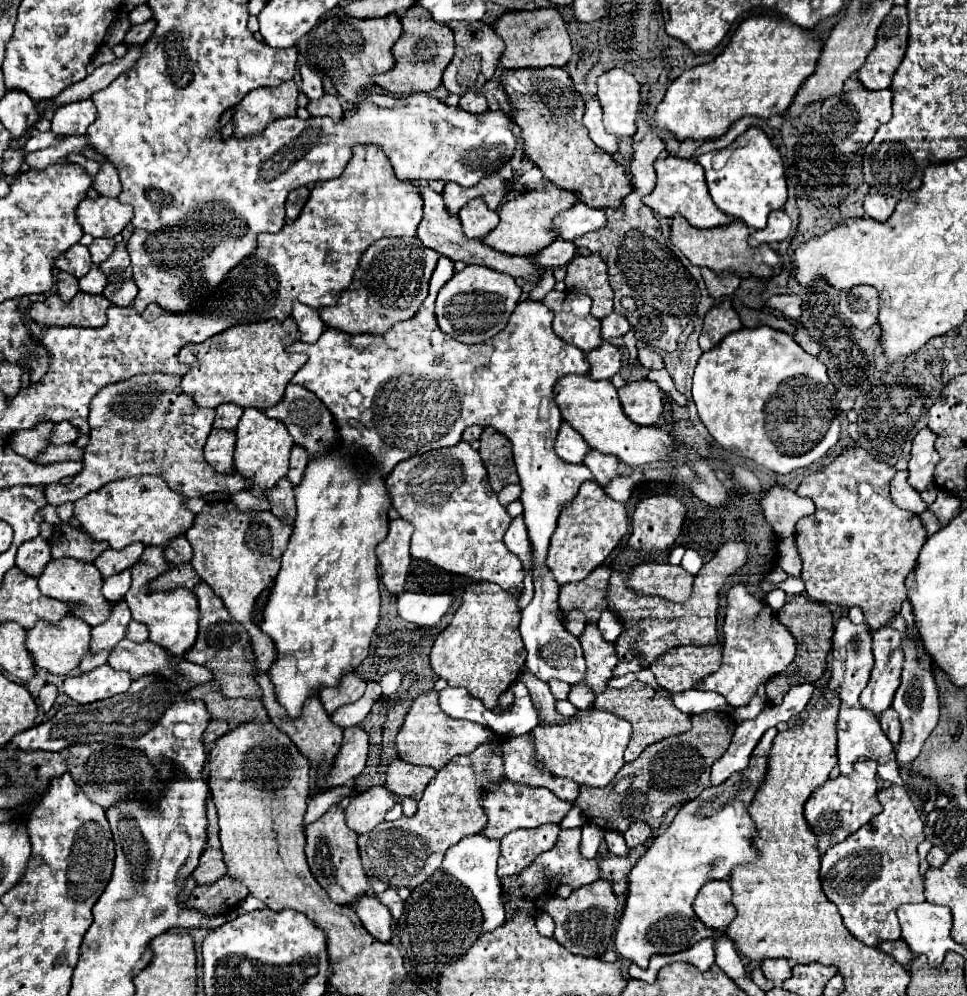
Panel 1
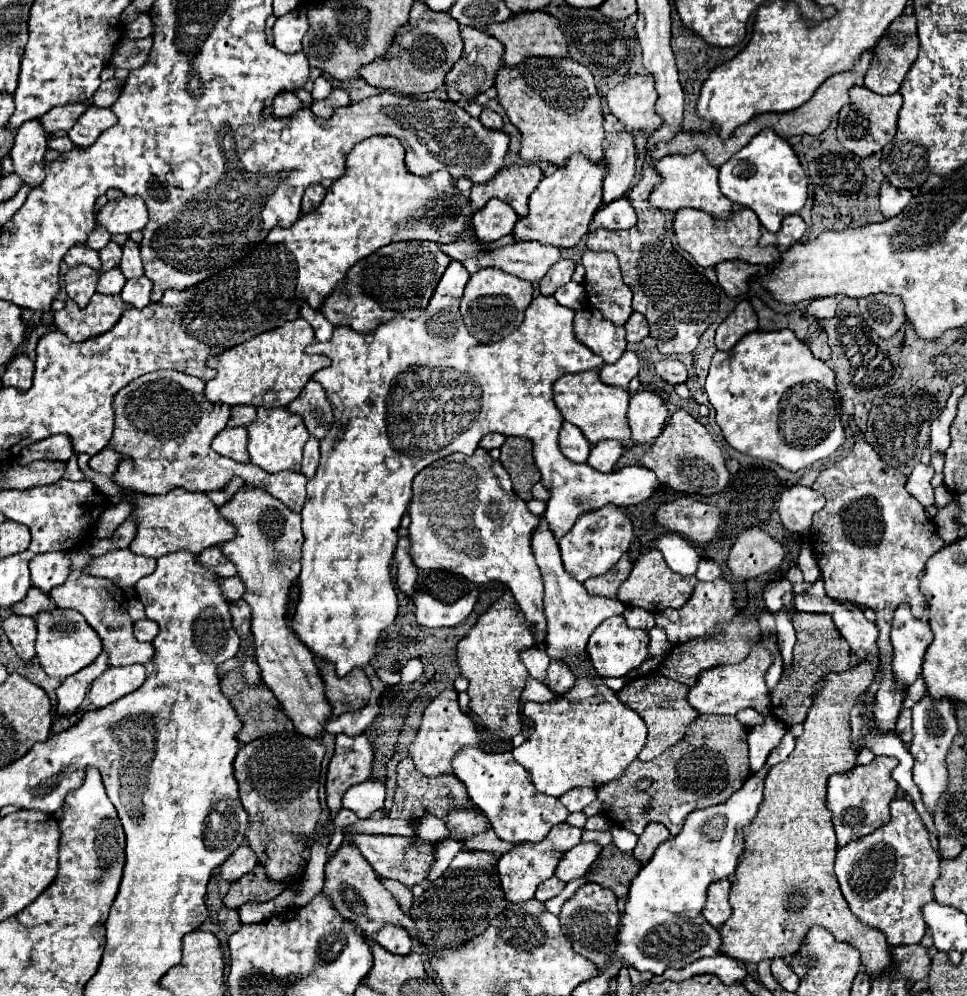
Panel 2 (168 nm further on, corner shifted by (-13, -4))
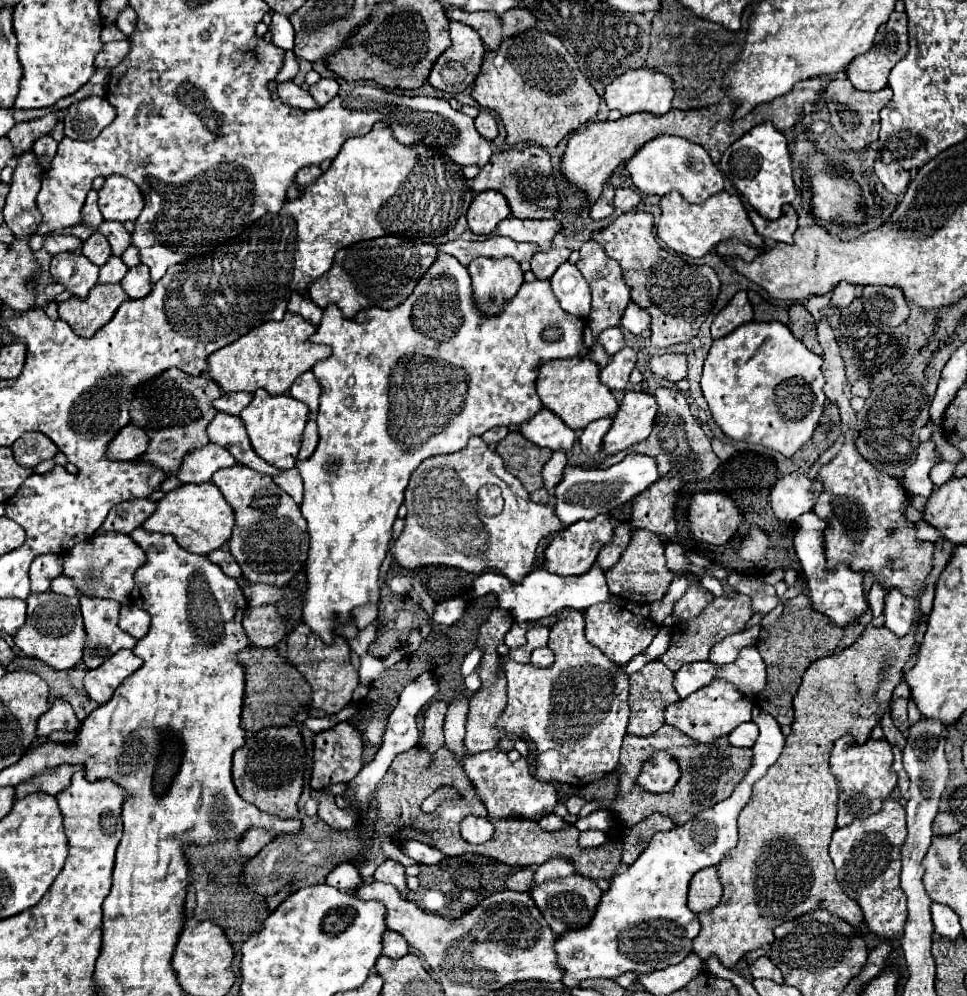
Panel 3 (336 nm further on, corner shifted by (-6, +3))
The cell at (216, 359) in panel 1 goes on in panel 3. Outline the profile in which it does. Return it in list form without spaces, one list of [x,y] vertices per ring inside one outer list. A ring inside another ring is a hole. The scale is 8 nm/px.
[[[285,313],[281,321],[263,323],[247,335],[239,337],[235,343],[211,353],[207,361],[207,373],[225,393],[255,393],[257,389],[265,389],[271,395],[283,395],[289,391],[289,387],[301,373],[309,371],[317,361],[327,359],[327,355],[331,355],[331,347],[315,345],[309,341],[315,331],[317,327],[303,317]]]

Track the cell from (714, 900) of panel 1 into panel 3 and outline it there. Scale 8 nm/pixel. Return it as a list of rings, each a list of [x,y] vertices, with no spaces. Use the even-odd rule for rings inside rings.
[[[717,867],[701,869],[693,875],[689,883],[689,909],[693,913],[713,909],[721,899],[721,883],[717,877]]]

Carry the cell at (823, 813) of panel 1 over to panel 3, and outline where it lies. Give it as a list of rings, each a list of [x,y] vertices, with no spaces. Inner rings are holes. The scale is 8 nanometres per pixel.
[[[851,735],[835,741],[835,749],[831,753],[831,771],[839,779],[839,815],[837,827],[849,825],[853,819],[869,817],[881,809],[883,799],[891,795],[897,785],[897,773],[891,769],[893,751],[887,739],[869,737],[867,743],[857,745]]]

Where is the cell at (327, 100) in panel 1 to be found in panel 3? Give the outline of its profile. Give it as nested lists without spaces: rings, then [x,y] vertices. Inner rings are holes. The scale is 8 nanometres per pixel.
[[[319,79],[319,83],[309,87],[309,93],[317,101],[317,105],[323,107],[339,93],[339,83],[335,79]]]

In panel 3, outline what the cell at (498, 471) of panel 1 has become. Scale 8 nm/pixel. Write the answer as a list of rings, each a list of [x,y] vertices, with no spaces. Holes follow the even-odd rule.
[[[511,431],[499,445],[497,453],[505,461],[505,469],[513,473],[523,487],[533,493],[543,487],[543,465],[551,459],[551,449],[541,449],[527,441],[519,431]]]

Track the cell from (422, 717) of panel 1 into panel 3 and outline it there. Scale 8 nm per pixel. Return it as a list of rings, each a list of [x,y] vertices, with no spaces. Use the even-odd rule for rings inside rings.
[[[433,701],[425,711],[425,727],[421,735],[421,747],[429,753],[435,753],[445,743],[443,734],[443,719],[447,713],[445,701]]]

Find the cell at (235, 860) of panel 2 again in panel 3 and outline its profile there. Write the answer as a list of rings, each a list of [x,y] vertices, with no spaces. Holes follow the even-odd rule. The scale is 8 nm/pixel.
[[[249,829],[239,843],[239,851],[245,857],[255,857],[271,839],[275,839],[275,835],[267,833],[267,829]]]

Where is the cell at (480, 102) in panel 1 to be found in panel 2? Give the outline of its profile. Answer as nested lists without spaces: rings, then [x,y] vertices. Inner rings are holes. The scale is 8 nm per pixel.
[[[484,108],[482,114],[480,114],[480,122],[486,126],[486,128],[492,128],[492,130],[500,130],[502,128],[502,118],[490,110],[490,108]]]

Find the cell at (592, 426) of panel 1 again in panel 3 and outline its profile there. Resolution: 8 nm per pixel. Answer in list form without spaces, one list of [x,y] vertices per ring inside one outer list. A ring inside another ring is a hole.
[[[585,355],[543,363],[537,377],[537,395],[541,397],[541,403],[551,409],[557,417],[561,417],[563,423],[567,423],[573,431],[585,429],[591,421],[597,421],[601,417],[611,417],[619,409],[607,385],[599,381],[599,365],[595,365]]]

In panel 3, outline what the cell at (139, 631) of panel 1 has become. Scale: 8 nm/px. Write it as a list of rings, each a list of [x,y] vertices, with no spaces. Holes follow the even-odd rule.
[[[125,603],[121,605],[121,613],[119,613],[119,627],[133,635],[135,639],[141,639],[147,631],[149,631],[149,613],[139,609],[133,603]]]

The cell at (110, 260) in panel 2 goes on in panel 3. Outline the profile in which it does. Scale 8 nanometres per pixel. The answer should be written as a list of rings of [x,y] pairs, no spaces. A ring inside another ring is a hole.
[[[93,233],[83,245],[81,245],[81,251],[83,255],[93,261],[95,265],[105,265],[105,261],[111,257],[111,247],[109,247],[109,241],[101,235],[101,233]]]

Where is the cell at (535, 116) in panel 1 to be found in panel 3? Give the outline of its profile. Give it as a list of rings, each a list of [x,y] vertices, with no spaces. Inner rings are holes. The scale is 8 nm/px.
[[[537,27],[507,37],[499,49],[485,53],[471,97],[499,115],[509,145],[529,141],[547,149],[595,117],[601,101],[565,45]]]

